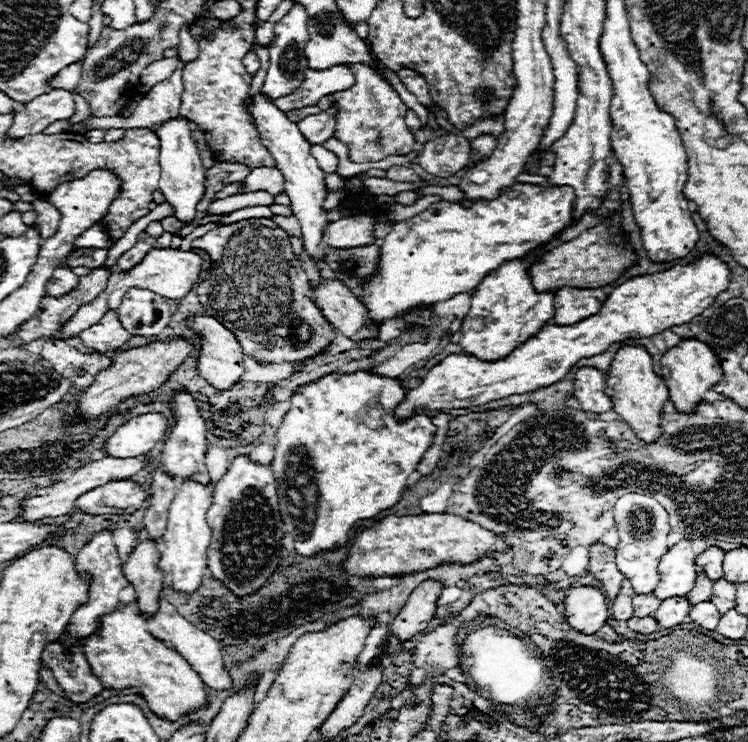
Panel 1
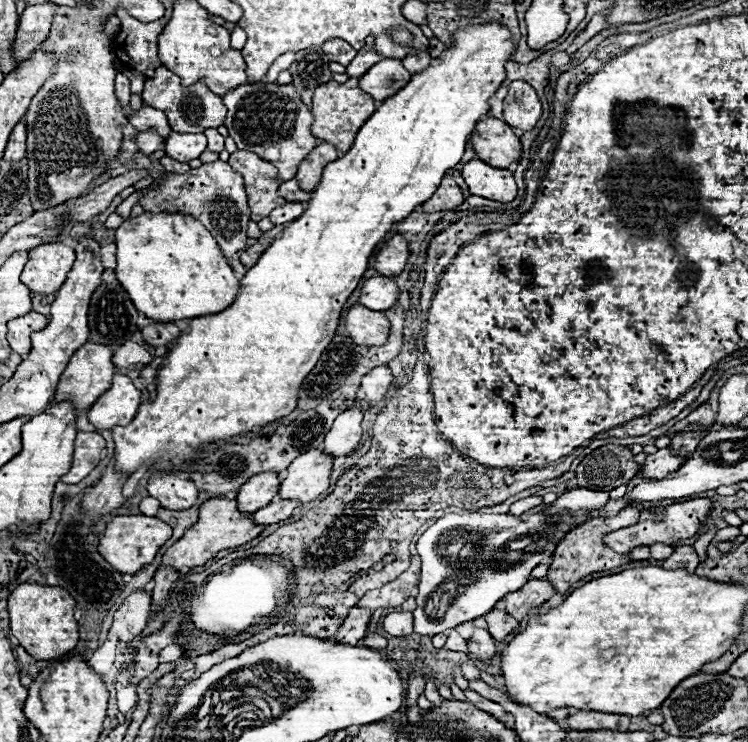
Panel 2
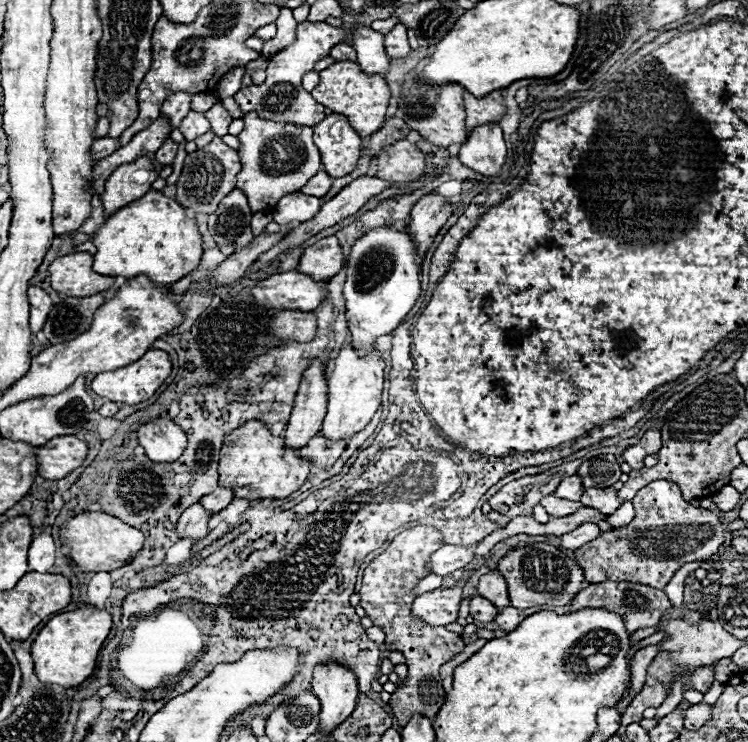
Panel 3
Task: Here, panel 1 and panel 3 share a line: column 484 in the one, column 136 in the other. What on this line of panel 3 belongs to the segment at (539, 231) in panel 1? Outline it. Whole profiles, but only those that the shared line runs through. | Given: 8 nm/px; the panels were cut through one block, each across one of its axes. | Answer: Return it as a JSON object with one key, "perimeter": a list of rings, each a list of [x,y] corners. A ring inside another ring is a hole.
{"perimeter":[[[156,190],[146,192],[136,202],[106,216],[104,224],[94,232],[92,242],[96,246],[94,270],[98,274],[124,276],[128,280],[146,274],[152,282],[174,284],[190,274],[202,258],[196,224],[186,218],[184,208],[176,200]]]}

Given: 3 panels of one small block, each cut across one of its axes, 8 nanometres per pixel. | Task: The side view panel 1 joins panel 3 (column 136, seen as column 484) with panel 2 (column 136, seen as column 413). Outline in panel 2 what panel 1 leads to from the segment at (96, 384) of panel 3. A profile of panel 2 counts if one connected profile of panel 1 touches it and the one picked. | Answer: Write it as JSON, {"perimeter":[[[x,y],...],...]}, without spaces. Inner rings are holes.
{"perimeter":[[[114,374],[112,386],[90,406],[88,420],[96,430],[126,426],[134,420],[140,406],[140,390],[128,376]]]}

